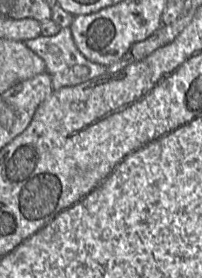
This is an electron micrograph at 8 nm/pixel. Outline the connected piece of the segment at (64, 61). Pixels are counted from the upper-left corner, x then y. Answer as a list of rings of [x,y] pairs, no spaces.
[[[70,27],[61,28],[55,36],[40,35],[24,43],[44,60],[54,91],[107,74],[107,66],[89,61],[78,50]]]

